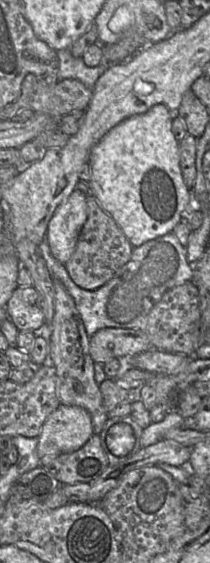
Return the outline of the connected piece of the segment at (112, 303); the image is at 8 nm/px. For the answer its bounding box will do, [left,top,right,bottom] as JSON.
[39,232,193,337]

